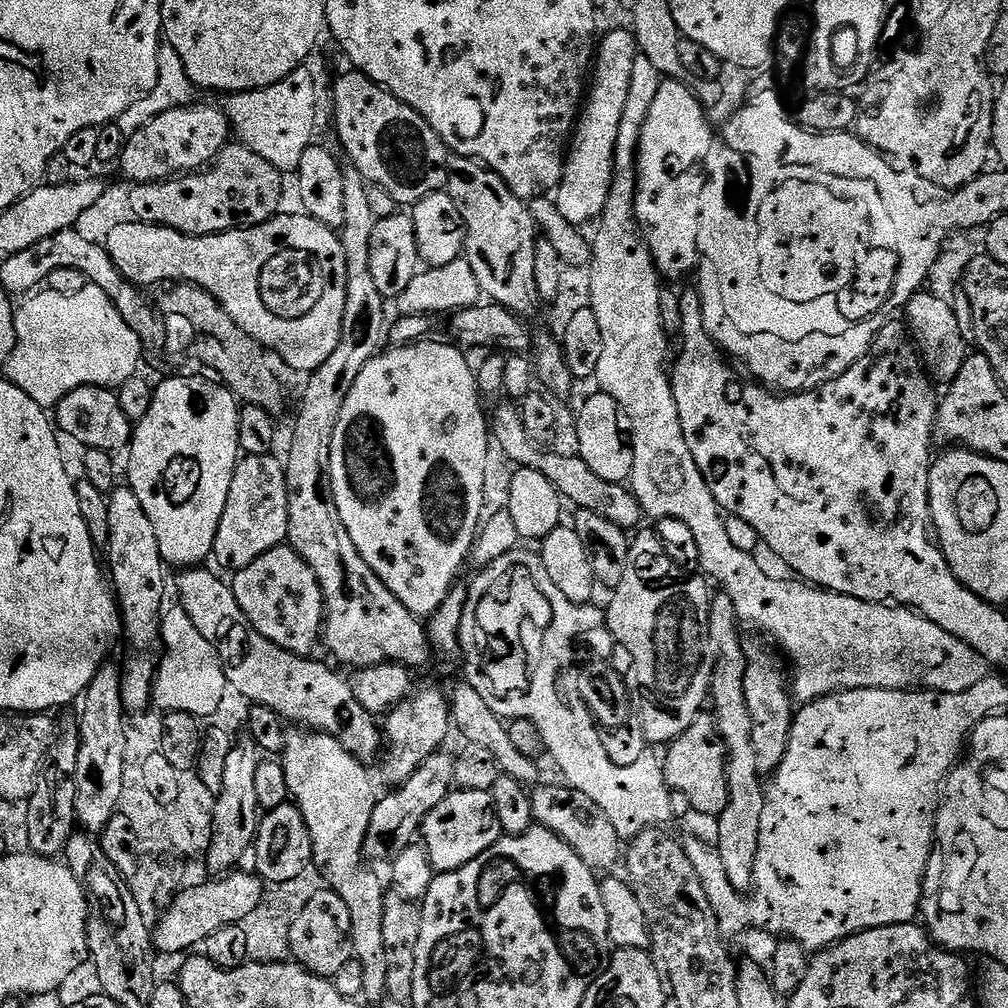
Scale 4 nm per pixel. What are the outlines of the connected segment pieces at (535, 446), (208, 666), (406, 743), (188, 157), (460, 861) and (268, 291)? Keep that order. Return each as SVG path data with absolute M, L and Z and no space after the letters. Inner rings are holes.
M512 402L504 403L508 404L500 405L495 414L492 414L492 436L501 441L506 453L517 467L530 468L545 474L546 478L550 478L552 484L559 489L561 495L570 502L572 500L579 509L584 508L600 514L625 530L634 530L641 525L644 515L640 503L627 485L599 478L580 456L566 457L533 440L525 429L517 405Z
M179 606L173 608L172 624L164 622L160 626L162 648L168 651L168 656L161 655L158 660L156 686L152 691L155 707L160 707L164 714L185 712L197 718L212 716L224 700L224 691L230 688L224 664L216 648L206 642L186 610Z
M436 688L419 692L387 713L382 724L382 732L387 743L388 740L392 743L392 772L400 776L399 778L412 776L426 757L441 751L445 747L444 739L448 736L448 728L450 732L449 697L445 693L443 696Z
M193 102L183 108L171 108L146 122L124 141L118 167L132 184L153 184L155 180L171 180L173 176L203 170L228 147L234 129L223 107Z
M453 790L442 802L438 802L438 806L434 806L434 810L430 810L424 820L422 843L428 848L429 858L437 873L453 872L466 866L466 862L474 862L478 854L490 850L501 835L491 792Z
M277 214L264 224L253 224L247 228L232 228L229 232L218 232L211 236L187 236L173 228L163 228L161 224L141 224L139 222L116 224L108 232L106 247L118 271L131 284L137 286L164 283L167 285L169 282L197 284L200 288L205 288L217 300L226 310L226 314L230 314L230 318L234 318L234 322L238 322L238 326L242 326L242 330L246 330L246 334L250 334L250 338L254 338L263 348L267 348L279 359L281 356L294 371L311 374L318 370L318 366L322 366L322 362L326 362L326 358L330 358L330 354L334 354L334 346L338 346L338 338L342 334L342 318L346 314L346 254L342 250L339 235L322 222L318 222L313 216L307 214L284 215Z

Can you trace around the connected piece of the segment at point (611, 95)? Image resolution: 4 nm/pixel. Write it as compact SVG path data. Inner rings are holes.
M627 27L624 28L616 28L613 32L608 32L605 36L603 33L599 37L598 47L594 52L594 71L590 76L590 87L587 89L564 161L560 187L554 192L558 210L567 222L577 226L584 226L587 220L595 221L606 206L606 198L610 194L618 126L621 125L622 113L626 110L630 78L638 55L635 35Z

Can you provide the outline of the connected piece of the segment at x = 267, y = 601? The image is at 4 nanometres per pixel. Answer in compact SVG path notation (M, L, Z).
M290 546L266 550L231 577L232 593L250 622L282 650L308 656L324 627L324 594L316 572Z

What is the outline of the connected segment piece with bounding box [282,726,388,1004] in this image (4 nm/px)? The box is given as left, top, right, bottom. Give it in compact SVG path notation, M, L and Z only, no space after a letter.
M303 726L288 732L282 763L289 797L310 830L315 867L320 867L321 874L328 879L327 887L337 892L350 910L350 920L354 922L354 956L362 966L363 999L376 1004L385 999L388 991L387 948L383 938L386 889L367 868L364 855L366 834L378 799L378 791L368 773L369 765L348 752L338 738Z

